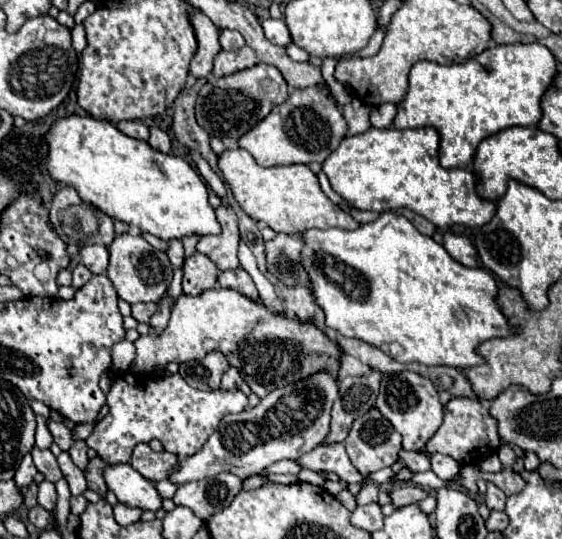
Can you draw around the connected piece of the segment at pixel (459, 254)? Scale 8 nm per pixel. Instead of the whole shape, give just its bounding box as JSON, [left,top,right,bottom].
[444,232,478,268]

